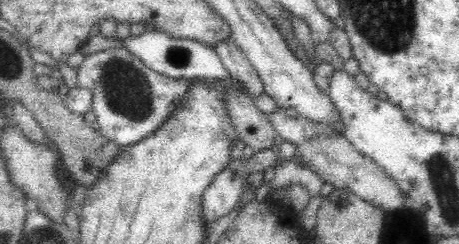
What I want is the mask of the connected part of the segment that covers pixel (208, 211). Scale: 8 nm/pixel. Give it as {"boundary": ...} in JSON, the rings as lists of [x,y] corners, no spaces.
{"boundary":[[[229,169],[213,177],[211,185],[205,188],[203,203],[201,203],[201,216],[205,225],[219,220],[230,212],[237,212],[237,205],[245,184],[244,174]]]}

